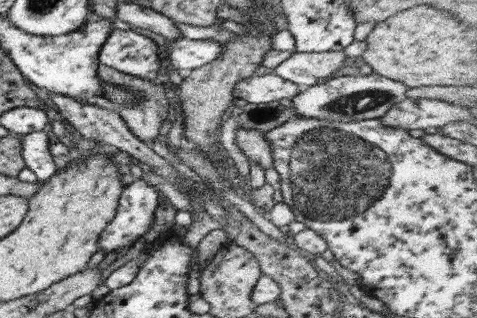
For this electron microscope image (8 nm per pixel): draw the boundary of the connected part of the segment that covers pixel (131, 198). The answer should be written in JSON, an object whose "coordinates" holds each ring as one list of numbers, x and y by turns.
{"coordinates":[[135,179,130,184,127,183,121,192,113,219,100,233,98,249,102,249,106,254,111,251,118,251,121,255,127,253,135,245,137,239,145,235,153,225,157,204,157,191,153,191,145,180]]}

